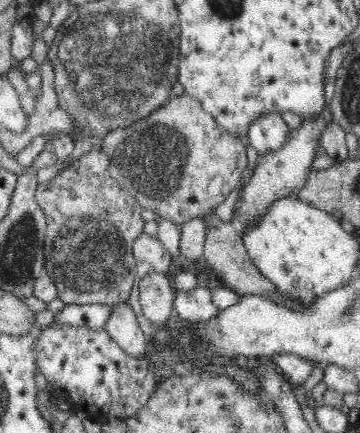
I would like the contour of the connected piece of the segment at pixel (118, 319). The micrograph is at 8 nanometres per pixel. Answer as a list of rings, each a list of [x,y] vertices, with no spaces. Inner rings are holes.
[[[127,302],[112,306],[112,313],[108,315],[104,329],[120,349],[135,354],[135,357],[140,357],[140,353],[146,353],[146,337],[140,328],[136,314]]]

